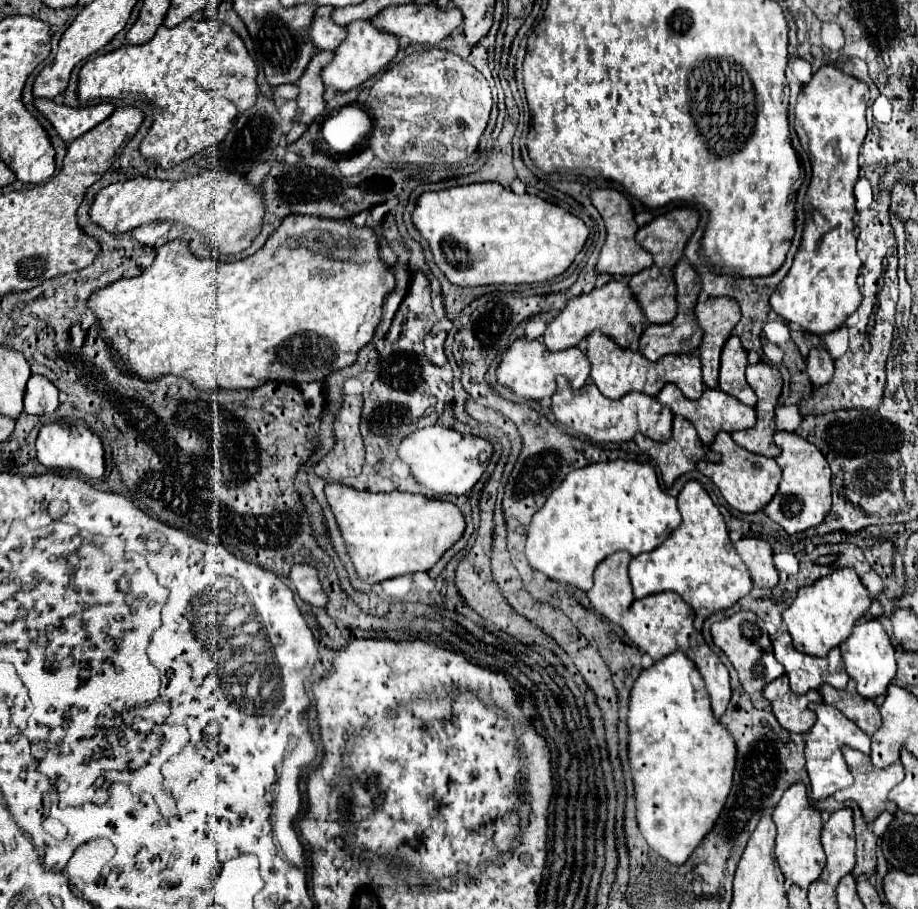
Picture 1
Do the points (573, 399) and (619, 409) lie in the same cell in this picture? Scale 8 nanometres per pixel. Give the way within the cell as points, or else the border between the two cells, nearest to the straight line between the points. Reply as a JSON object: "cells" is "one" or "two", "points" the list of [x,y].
{"cells":"one","points":[[592,420]]}

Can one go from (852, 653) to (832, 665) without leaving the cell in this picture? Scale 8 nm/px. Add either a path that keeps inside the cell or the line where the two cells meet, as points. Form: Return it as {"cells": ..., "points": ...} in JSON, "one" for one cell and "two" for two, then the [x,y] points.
{"cells":"two","points":[[839,647],[847,674],[849,675],[850,679]]}

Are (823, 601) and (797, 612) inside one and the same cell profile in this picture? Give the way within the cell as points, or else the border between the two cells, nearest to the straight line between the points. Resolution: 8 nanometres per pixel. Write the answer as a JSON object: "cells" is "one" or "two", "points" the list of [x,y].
{"cells":"one","points":[[807,602]]}

